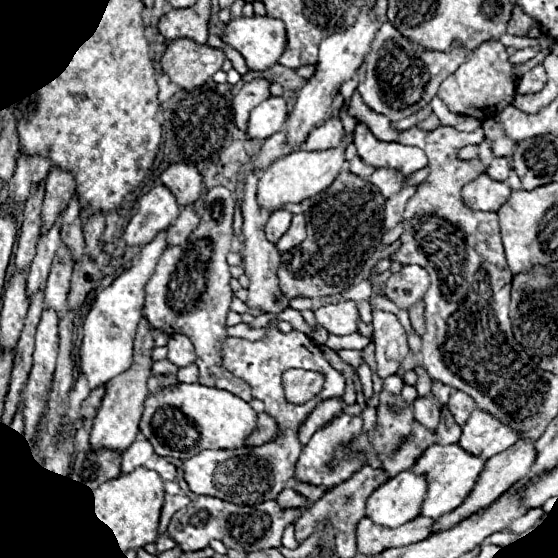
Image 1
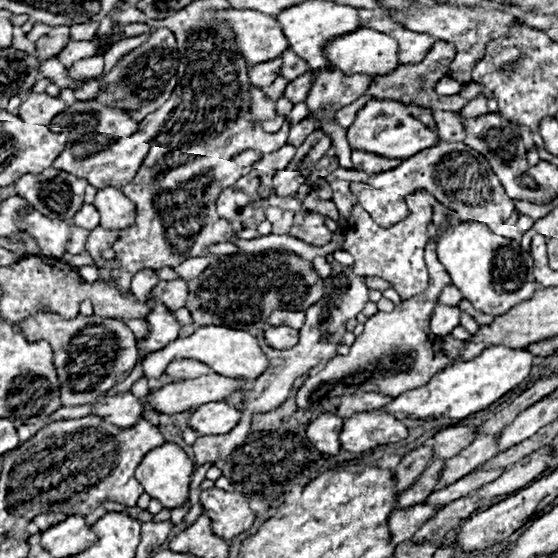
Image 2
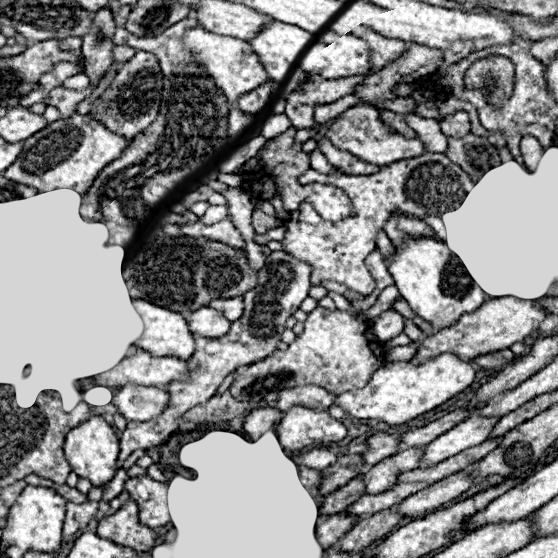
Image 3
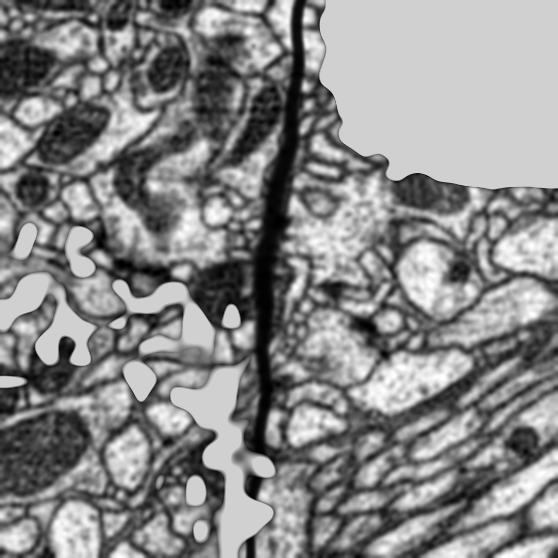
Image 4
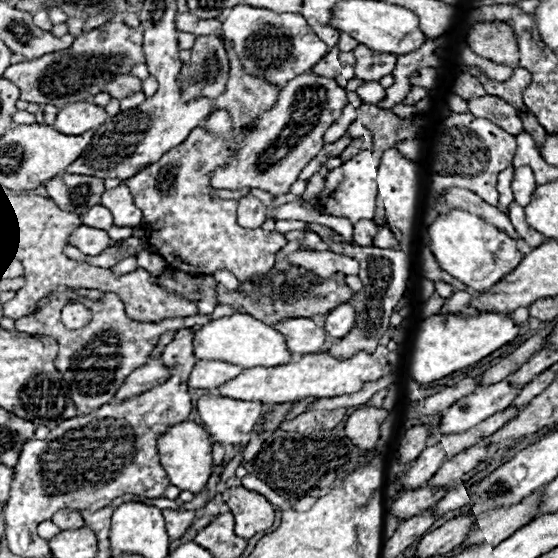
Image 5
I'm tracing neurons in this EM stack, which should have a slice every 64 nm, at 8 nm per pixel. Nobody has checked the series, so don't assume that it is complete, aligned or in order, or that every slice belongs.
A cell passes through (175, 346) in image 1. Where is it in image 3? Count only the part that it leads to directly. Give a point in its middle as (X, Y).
(386, 326)

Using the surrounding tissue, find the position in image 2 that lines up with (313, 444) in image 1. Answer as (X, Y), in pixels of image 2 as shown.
(393, 153)

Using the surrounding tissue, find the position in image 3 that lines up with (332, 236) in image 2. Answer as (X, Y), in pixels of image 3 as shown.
(273, 227)

